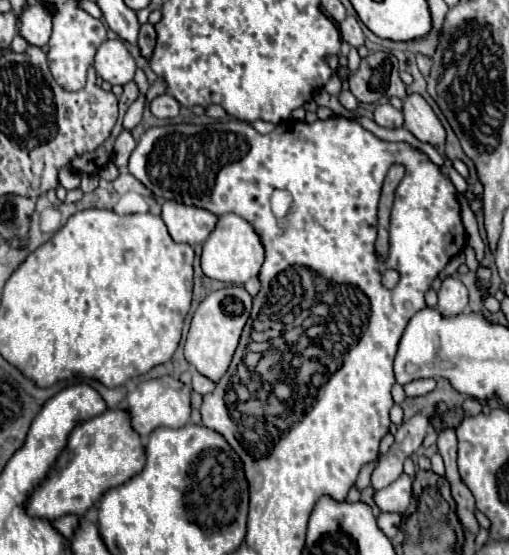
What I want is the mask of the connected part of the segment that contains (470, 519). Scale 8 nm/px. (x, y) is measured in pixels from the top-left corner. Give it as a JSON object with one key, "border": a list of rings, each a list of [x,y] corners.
{"border":[[[453,481],[451,493],[457,501],[457,515],[463,523],[463,527],[471,533],[477,533],[481,527],[475,519],[475,497],[473,497],[473,493],[467,489],[467,485],[463,481]]]}

